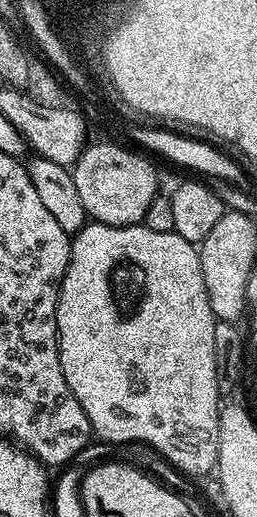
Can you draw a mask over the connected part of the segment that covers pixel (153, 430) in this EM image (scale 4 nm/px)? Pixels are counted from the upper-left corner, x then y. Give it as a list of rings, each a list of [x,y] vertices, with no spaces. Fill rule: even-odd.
[[[96,221],[86,222],[82,231],[72,236],[69,244],[69,264],[61,282],[61,292],[57,298],[57,344],[59,345],[59,365],[63,365],[63,377],[75,393],[75,401],[83,405],[87,421],[93,435],[102,435],[109,443],[133,443],[138,439],[149,447],[154,447],[169,463],[174,463],[189,475],[205,477],[217,466],[219,457],[219,404],[217,405],[217,358],[215,357],[215,325],[218,318],[213,314],[211,301],[207,297],[207,285],[203,281],[201,252],[194,244],[179,237],[176,231],[155,233],[143,225],[116,227]]]

